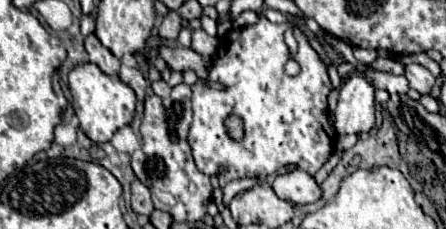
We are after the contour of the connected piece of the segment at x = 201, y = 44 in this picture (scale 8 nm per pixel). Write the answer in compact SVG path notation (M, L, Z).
M204 29L192 31L192 49L200 55L214 55L218 49L218 39L210 37Z

